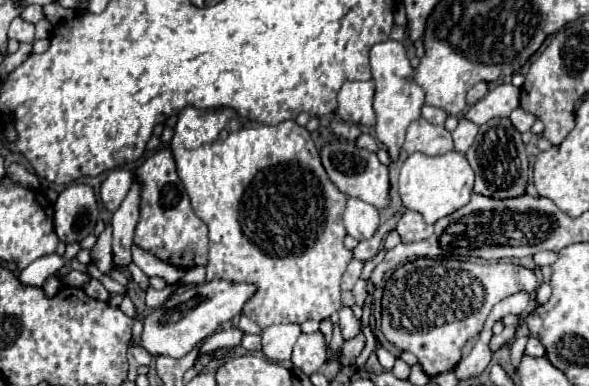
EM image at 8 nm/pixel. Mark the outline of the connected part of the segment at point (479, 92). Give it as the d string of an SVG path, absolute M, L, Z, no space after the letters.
M477 82L477 84L467 92L467 104L469 104L469 106L475 104L475 102L477 102L479 98L483 98L487 92L489 92L487 82Z

